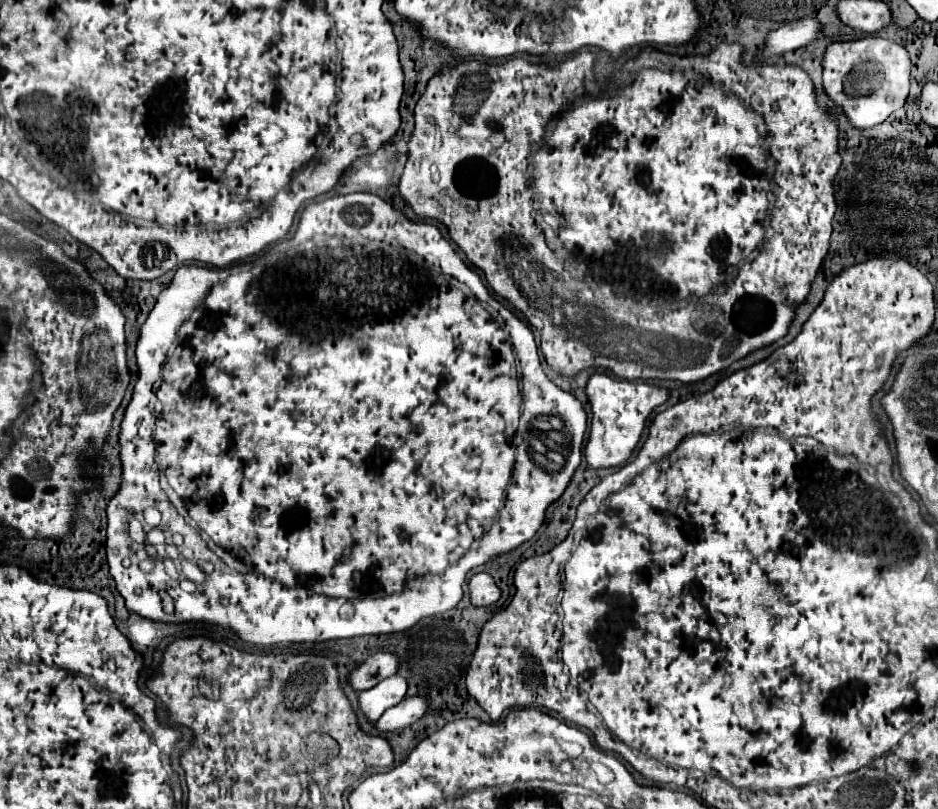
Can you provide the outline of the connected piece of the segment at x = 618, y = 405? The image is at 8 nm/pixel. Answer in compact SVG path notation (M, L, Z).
M594 373L586 385L588 399L592 403L592 427L590 427L590 437L584 449L588 467L616 467L628 461L632 455L634 447L638 445L644 423L658 407L668 399L668 391L656 385L646 385L646 383L632 383L626 379L614 379L610 375Z

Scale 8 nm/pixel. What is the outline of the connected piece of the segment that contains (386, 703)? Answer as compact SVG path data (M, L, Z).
M392 675L380 681L374 689L366 689L358 695L360 709L372 723L376 723L386 709L398 705L406 697L406 691L408 691L408 681L400 675Z

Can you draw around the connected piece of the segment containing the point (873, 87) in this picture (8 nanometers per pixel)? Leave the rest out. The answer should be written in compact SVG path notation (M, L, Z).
M866 37L858 41L832 43L828 45L824 55L824 89L828 97L844 109L846 117L854 127L874 127L884 123L894 111L904 107L910 91L910 69L912 69L912 63L910 63L908 51L902 45L882 37Z

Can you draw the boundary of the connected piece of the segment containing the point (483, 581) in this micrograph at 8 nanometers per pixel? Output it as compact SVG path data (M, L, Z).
M488 573L472 575L468 589L470 589L470 599L474 607L488 607L500 599L500 589L492 579L492 575Z

